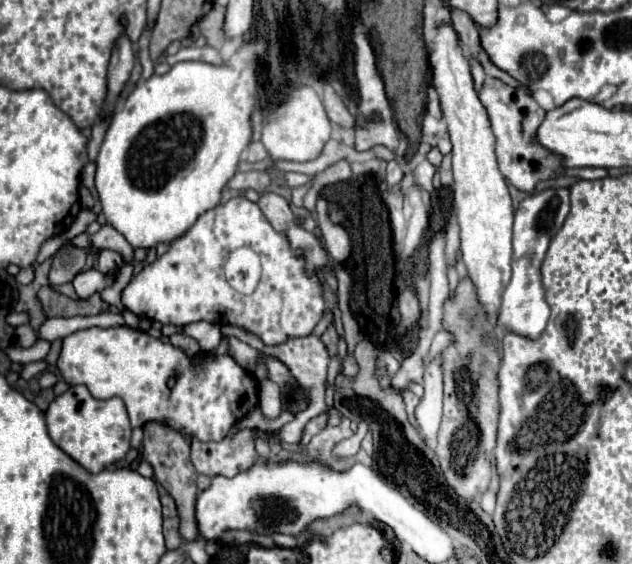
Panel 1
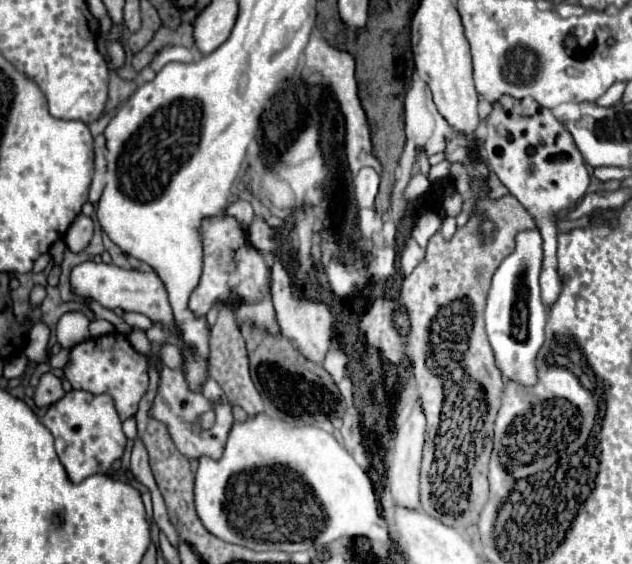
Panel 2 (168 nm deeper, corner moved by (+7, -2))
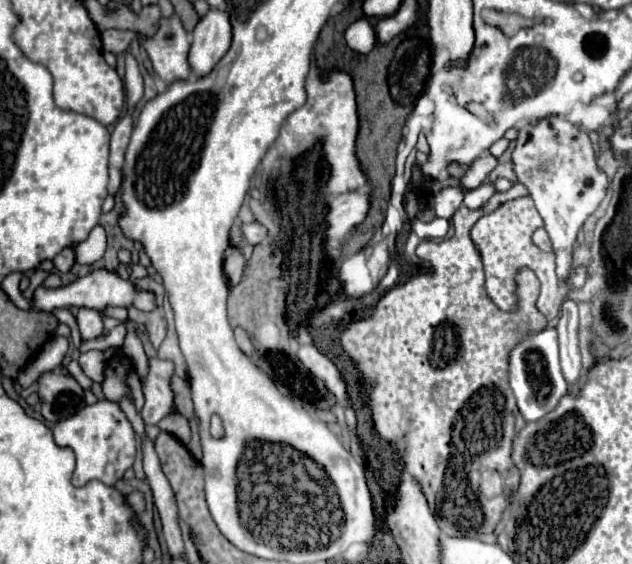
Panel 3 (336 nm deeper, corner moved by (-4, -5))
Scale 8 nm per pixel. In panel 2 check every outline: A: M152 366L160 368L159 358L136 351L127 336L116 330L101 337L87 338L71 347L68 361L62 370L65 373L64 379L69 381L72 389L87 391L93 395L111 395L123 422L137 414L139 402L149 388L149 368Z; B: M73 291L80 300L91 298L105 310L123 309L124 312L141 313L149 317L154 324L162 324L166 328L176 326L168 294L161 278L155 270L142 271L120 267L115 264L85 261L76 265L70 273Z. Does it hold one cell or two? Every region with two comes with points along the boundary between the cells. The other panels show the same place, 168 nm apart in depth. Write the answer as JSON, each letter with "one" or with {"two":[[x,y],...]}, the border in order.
{"A":"one","B":"one"}

